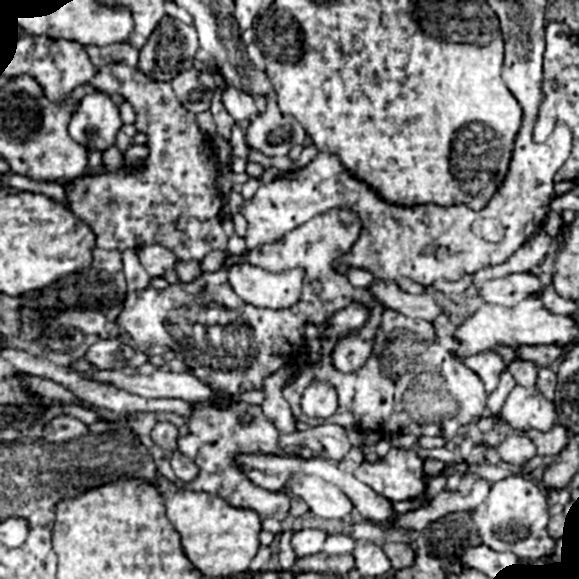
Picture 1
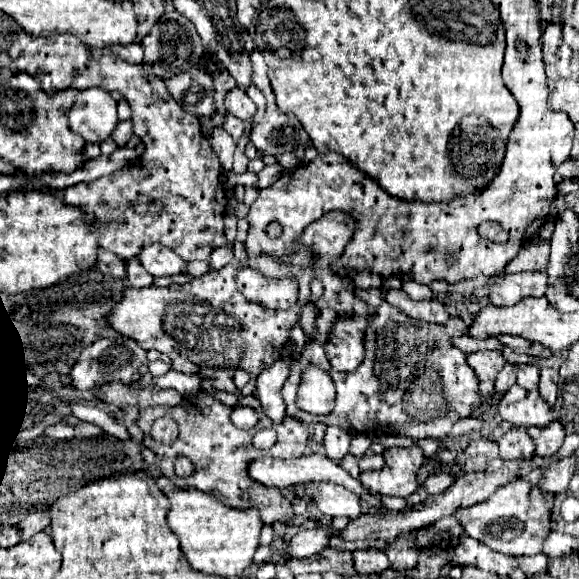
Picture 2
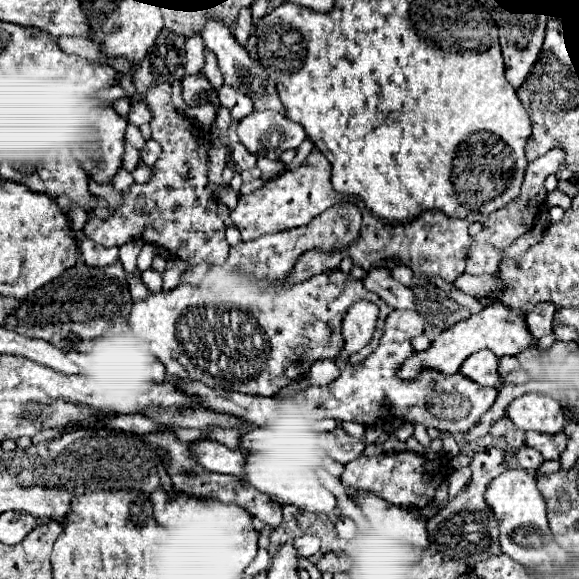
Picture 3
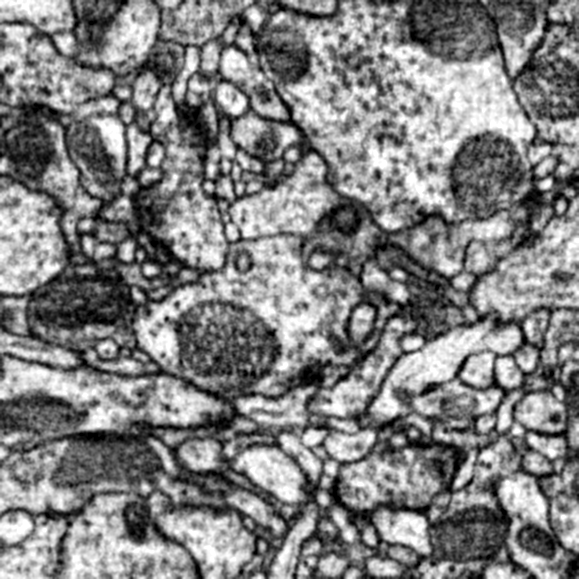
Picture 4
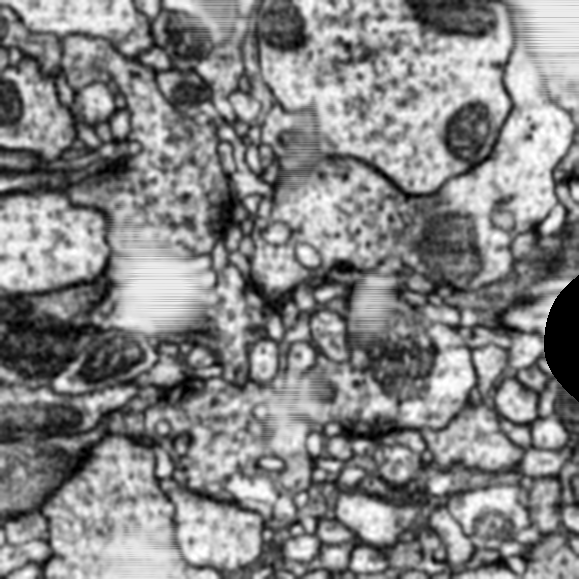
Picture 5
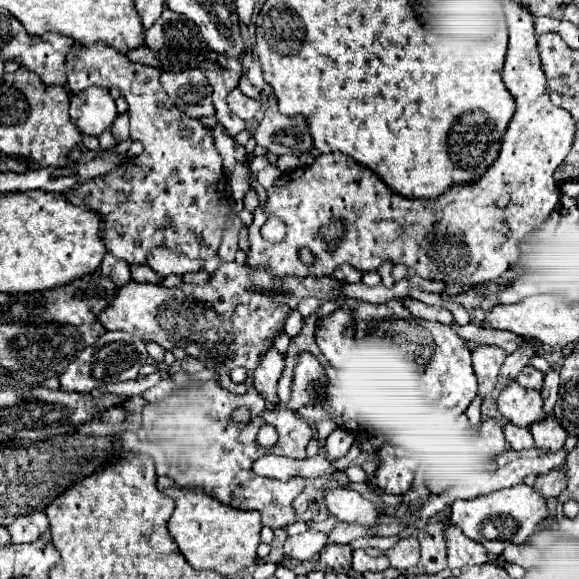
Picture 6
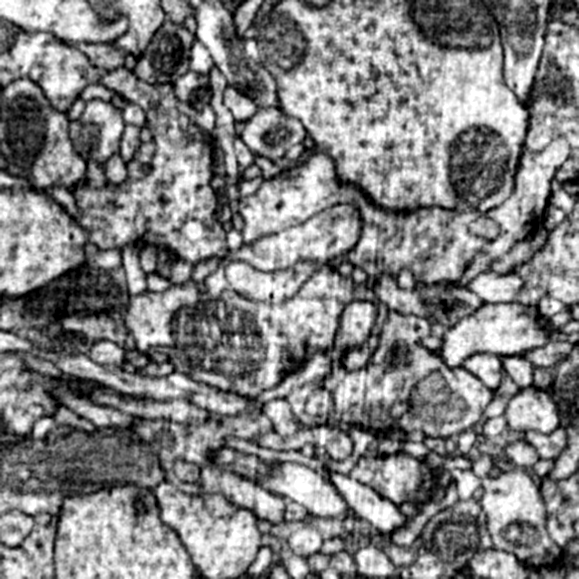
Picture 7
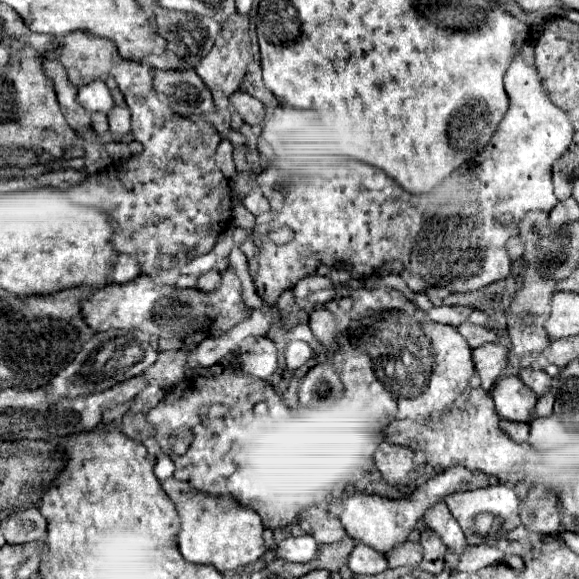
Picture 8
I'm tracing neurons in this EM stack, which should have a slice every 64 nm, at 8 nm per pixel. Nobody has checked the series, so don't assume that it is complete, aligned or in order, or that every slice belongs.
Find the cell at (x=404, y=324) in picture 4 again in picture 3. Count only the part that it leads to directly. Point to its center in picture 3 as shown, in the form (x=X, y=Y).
(x=452, y=404)

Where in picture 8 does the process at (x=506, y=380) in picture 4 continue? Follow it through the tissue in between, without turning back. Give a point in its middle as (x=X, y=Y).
(x=538, y=380)

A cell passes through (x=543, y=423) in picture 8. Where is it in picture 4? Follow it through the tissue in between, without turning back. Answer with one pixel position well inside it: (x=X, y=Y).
(x=556, y=447)

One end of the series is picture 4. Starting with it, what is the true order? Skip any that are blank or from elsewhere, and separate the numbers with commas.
4, 3, 7, 1, 2, 6, 5, 8

